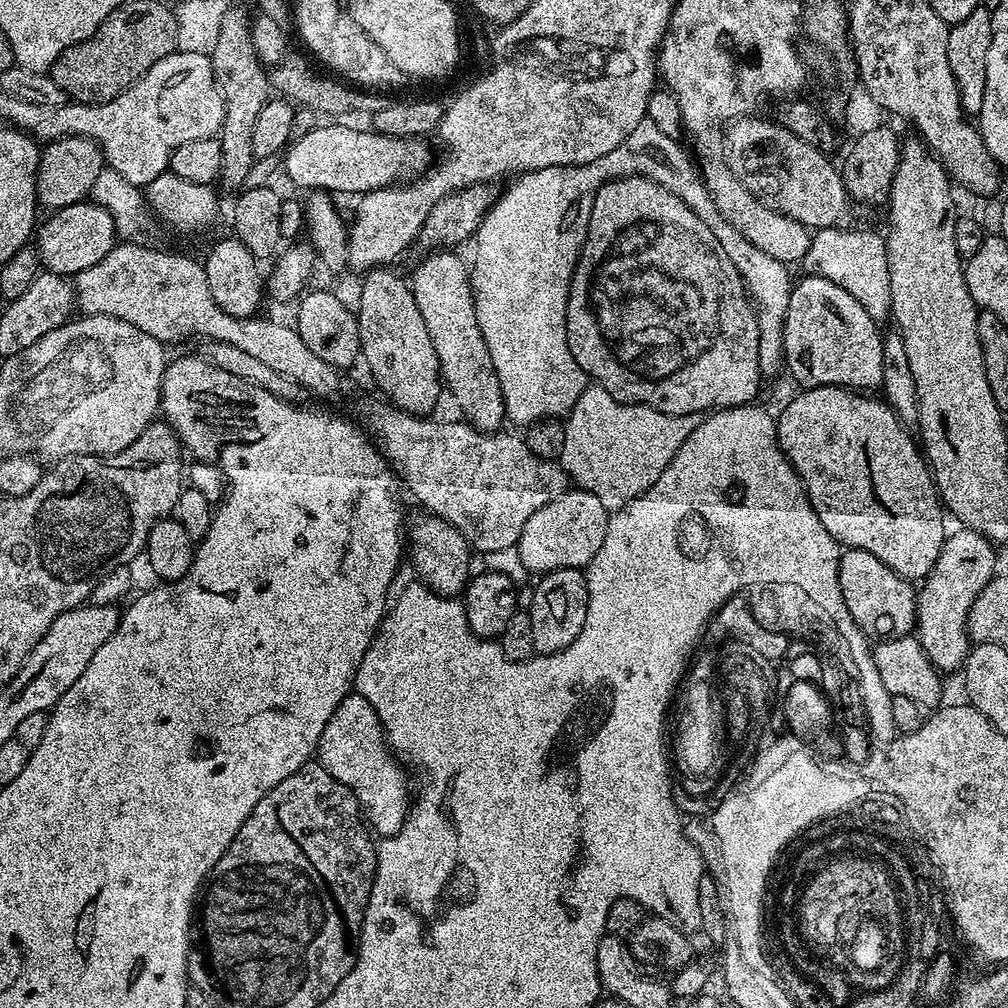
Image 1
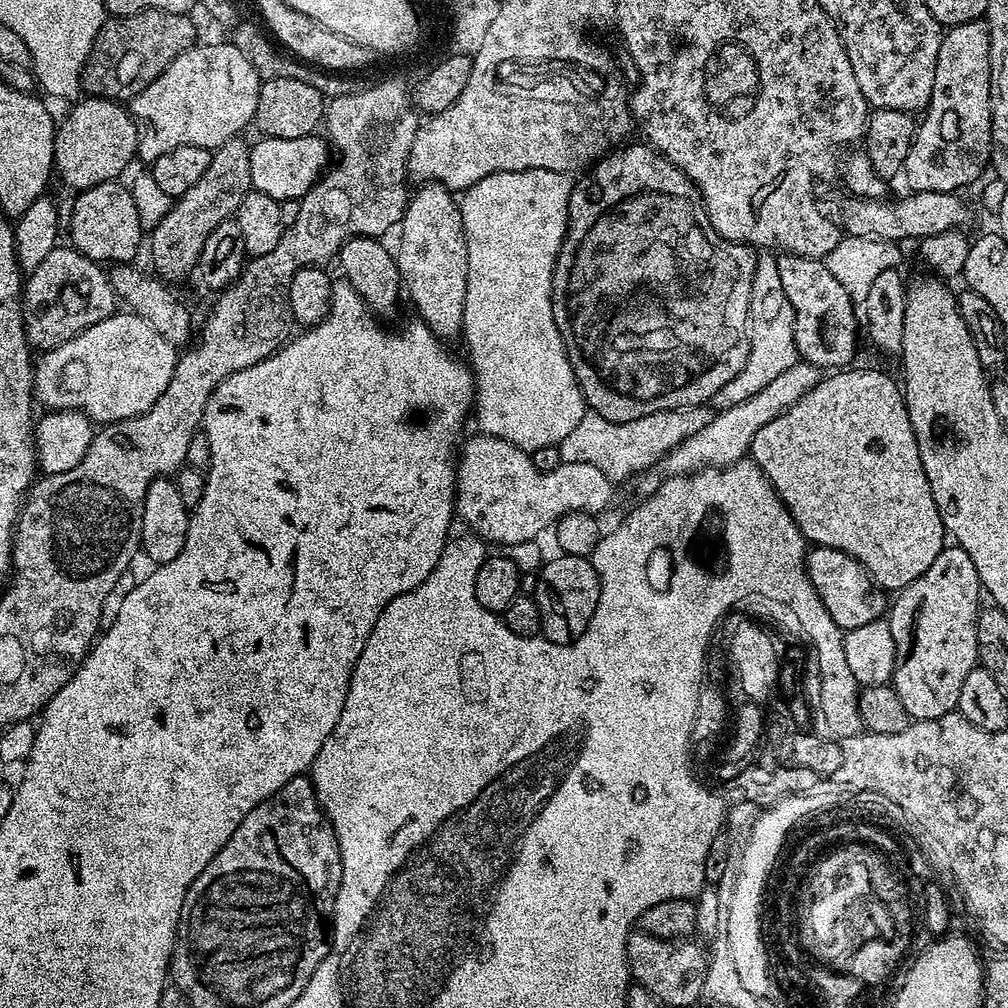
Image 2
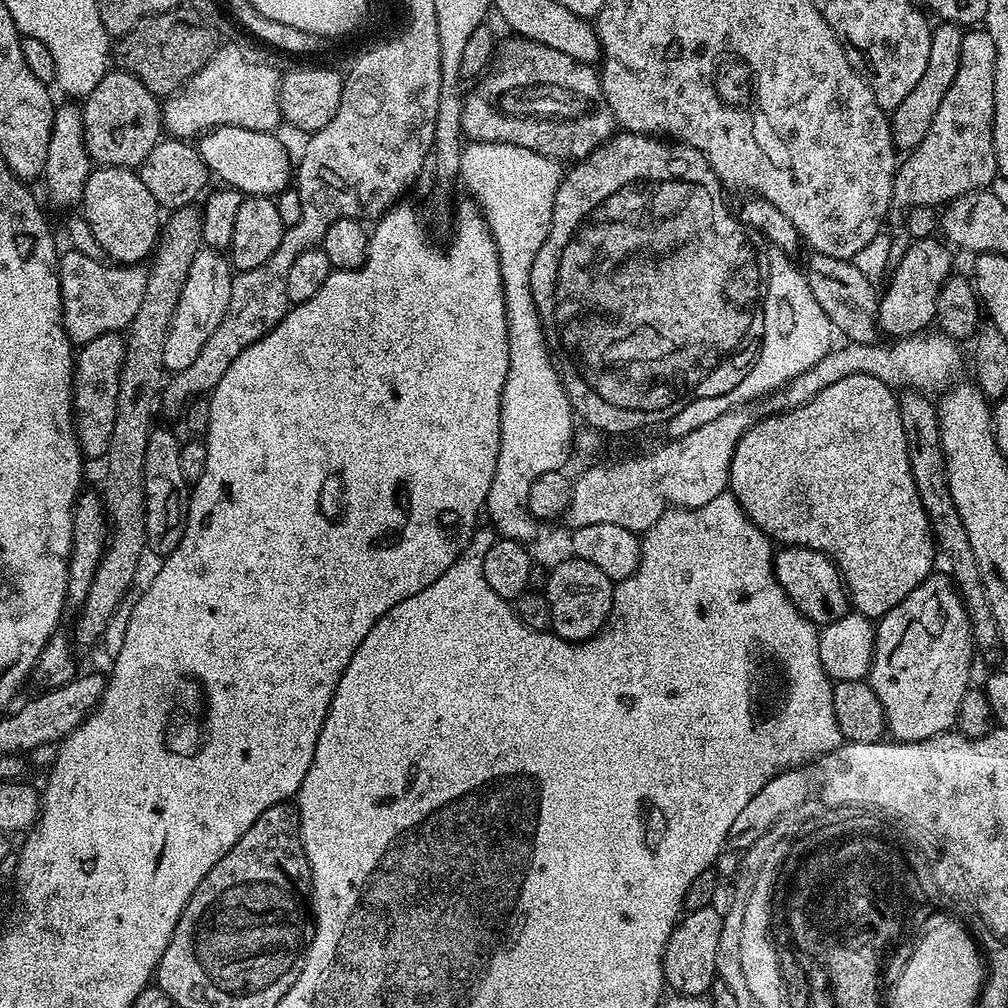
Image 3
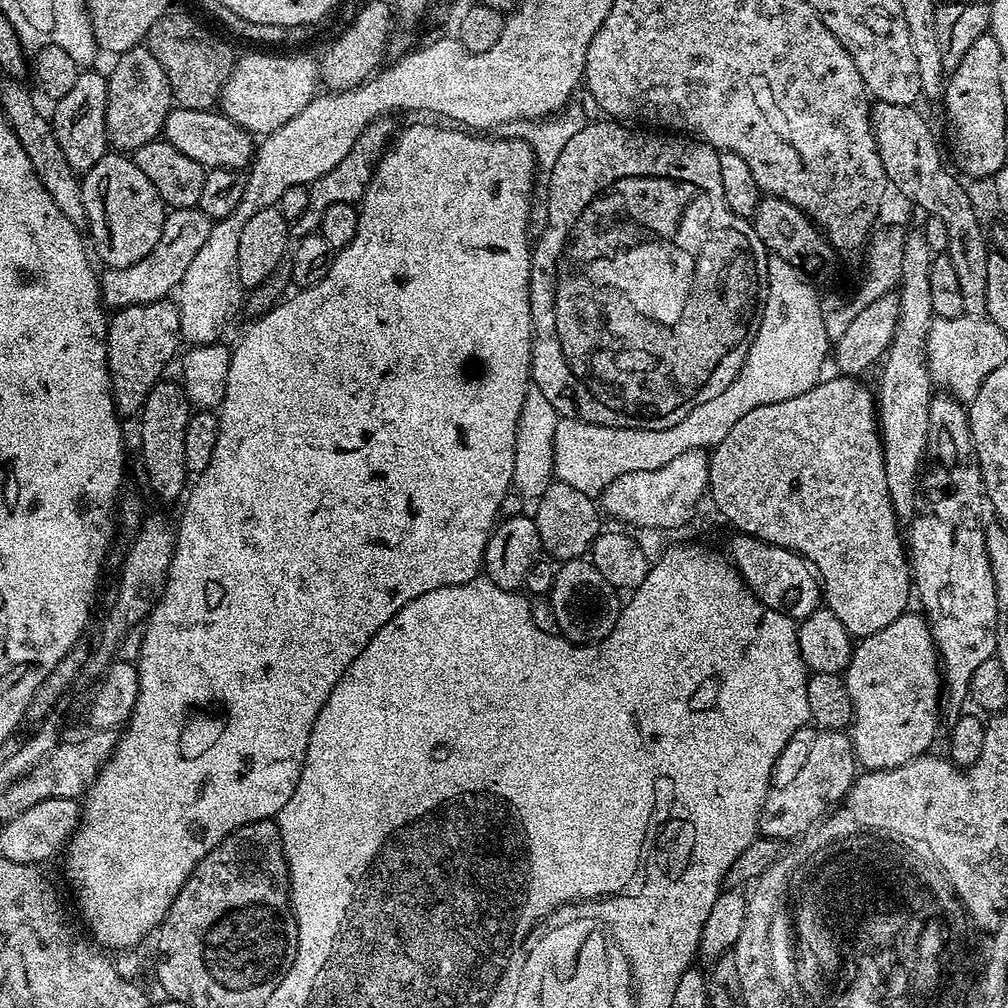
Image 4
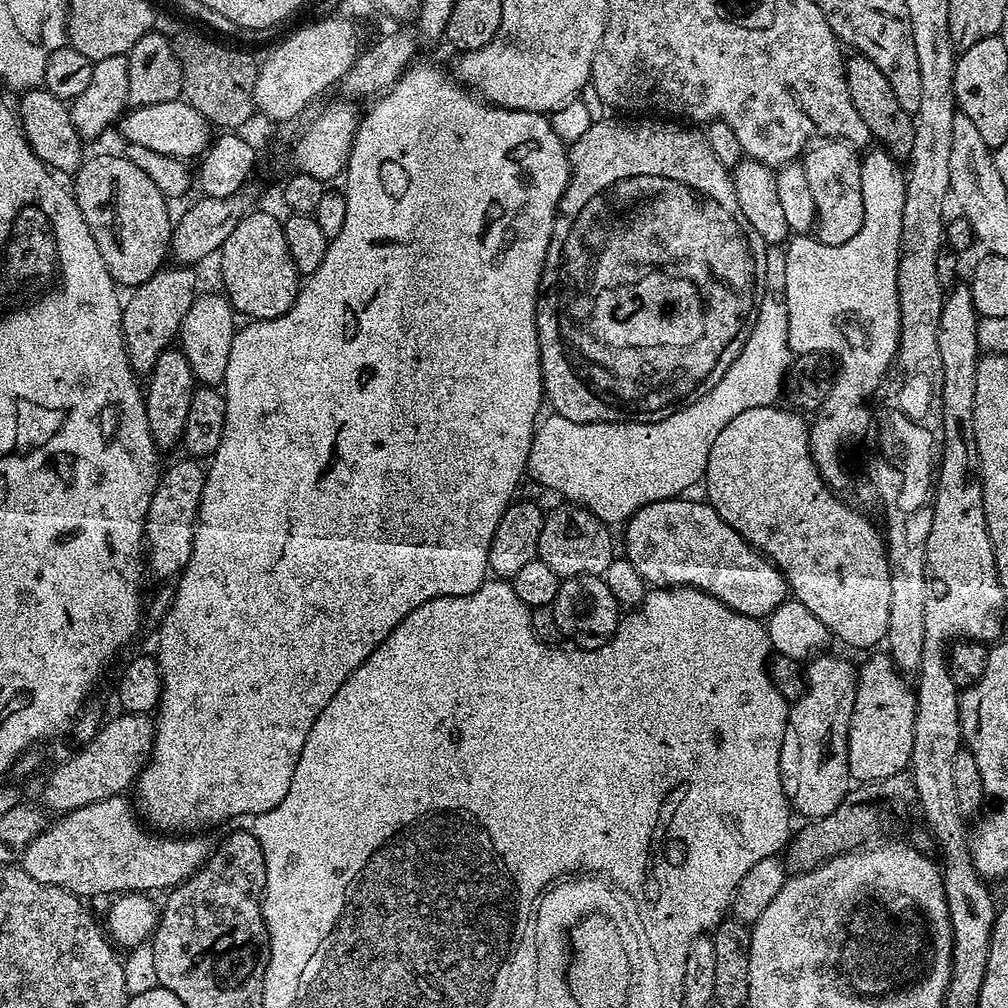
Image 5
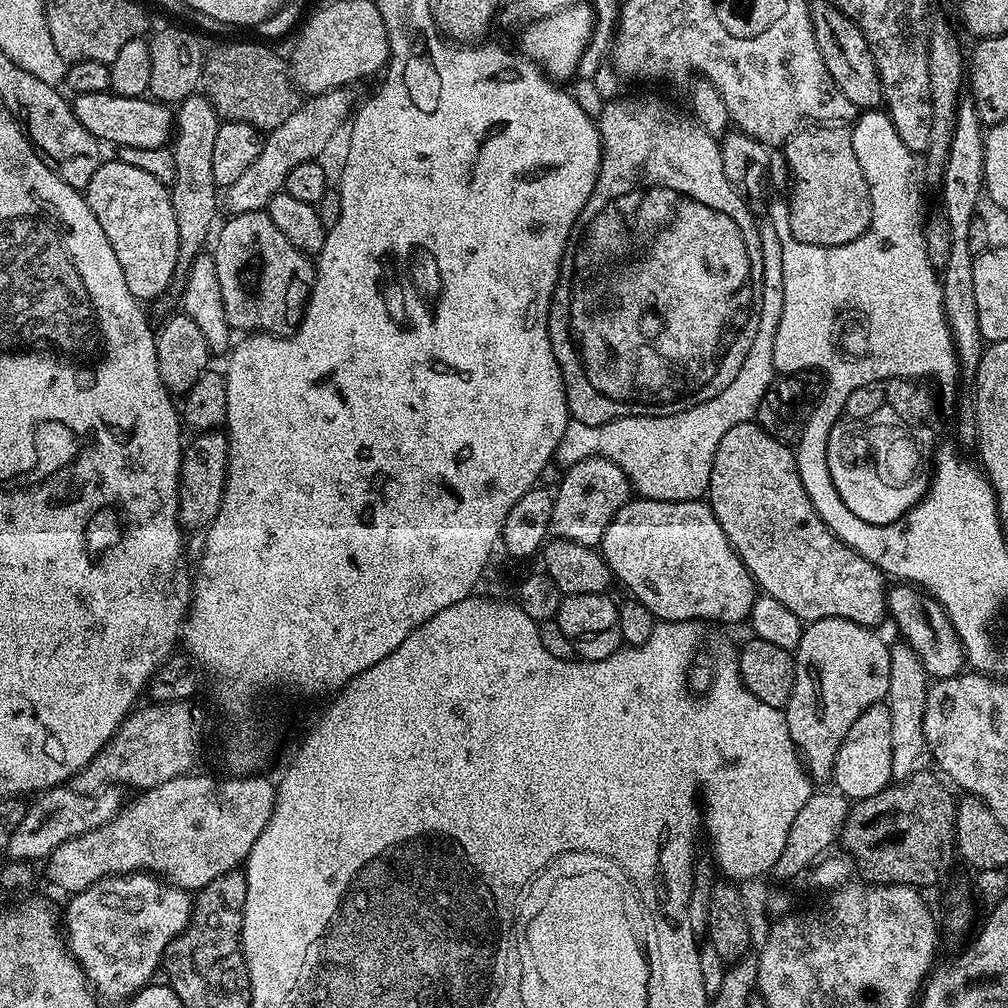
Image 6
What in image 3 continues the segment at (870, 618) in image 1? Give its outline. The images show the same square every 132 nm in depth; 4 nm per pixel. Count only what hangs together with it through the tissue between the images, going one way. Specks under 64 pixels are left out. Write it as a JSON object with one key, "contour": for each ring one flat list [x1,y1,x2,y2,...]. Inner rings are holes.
{"contour":[[784,546,775,553,774,567,776,581,782,591,790,598,790,602,798,612,803,614,811,624,823,626,842,618,849,611,850,601,840,571,830,557,823,552,815,552,809,548]]}

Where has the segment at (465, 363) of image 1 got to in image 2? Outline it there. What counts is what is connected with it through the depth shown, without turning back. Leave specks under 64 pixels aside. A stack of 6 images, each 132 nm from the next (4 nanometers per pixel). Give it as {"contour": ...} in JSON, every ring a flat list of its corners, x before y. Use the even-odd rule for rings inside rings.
{"contour":[[424,182,411,193,408,209,398,225,400,245,394,255,400,271,403,291,416,307,415,315,434,335,459,337,464,323,468,255,458,200,441,184]]}

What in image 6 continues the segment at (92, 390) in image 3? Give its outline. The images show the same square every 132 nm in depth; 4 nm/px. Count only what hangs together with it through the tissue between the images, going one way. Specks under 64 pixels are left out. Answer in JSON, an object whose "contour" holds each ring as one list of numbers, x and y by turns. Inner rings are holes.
{"contour":[[193,94,180,101,174,112,174,139,170,147,174,154,174,178,170,185,174,222,178,222,180,253,176,263,177,273,187,273,189,266,201,255,204,243,209,243,216,220,216,192,214,182,214,137,222,121,214,106,203,94],[176,140,176,141,175,141],[216,220,216,221,215,221],[212,223,213,228,212,228],[209,235,209,236,208,236]]}

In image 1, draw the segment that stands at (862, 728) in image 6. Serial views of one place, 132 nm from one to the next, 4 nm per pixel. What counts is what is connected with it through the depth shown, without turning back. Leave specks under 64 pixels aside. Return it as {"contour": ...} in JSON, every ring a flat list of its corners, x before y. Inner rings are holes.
{"contour":[[957,527,957,532,947,537,938,554,938,562,934,562,932,572,925,576,918,588,916,597,916,626,914,635,919,640,922,650,930,658,930,662,941,673,947,674,961,667,968,659,970,651,970,637,968,635,968,611,974,604,974,598,997,575,996,548,997,545,984,537,981,532,973,528]]}

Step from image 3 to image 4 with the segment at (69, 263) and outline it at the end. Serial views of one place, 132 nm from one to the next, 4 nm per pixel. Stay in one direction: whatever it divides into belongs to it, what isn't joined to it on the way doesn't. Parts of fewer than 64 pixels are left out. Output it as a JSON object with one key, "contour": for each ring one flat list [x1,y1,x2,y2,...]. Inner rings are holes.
{"contour":[[198,206,195,208,173,208,164,217,162,234,158,242,154,242,154,250,146,254,134,266,125,268,105,267,99,273,100,298,109,309,119,310,126,306,149,304,169,299,182,282,182,274,186,274,190,261,198,249,210,238,210,230,214,221]]}

